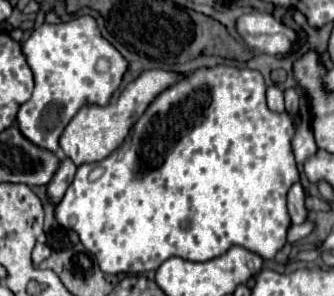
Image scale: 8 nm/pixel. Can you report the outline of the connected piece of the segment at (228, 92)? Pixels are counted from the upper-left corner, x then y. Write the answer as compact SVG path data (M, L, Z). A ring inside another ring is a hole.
M230 65L200 67L194 73L182 77L180 81L170 85L168 89L164 89L148 105L144 115L134 123L132 133L126 137L126 141L110 157L106 157L102 161L104 173L96 181L88 179L88 173L94 169L94 165L82 165L78 169L64 199L56 205L56 219L62 227L74 229L78 233L82 245L90 253L94 253L94 257L104 273L114 273L114 275L116 273L156 271L170 257L182 257L188 261L208 261L208 259L224 255L224 251L228 251L228 247L234 247L234 245L240 245L240 247L260 255L264 261L274 259L274 255L286 245L286 235L292 225L288 209L286 209L288 187L292 187L292 183L300 181L300 171L296 167L296 161L294 161L294 155L290 149L290 139L294 135L294 127L296 127L296 117L280 115L280 113L274 113L266 107L266 83L264 83L264 77L260 75L260 71L238 69L238 67L230 67ZM150 147L152 147L152 161L146 163L144 155L150 151Z

